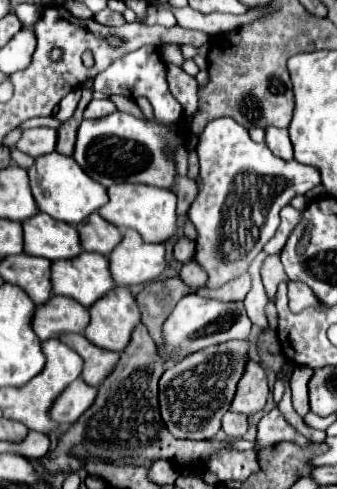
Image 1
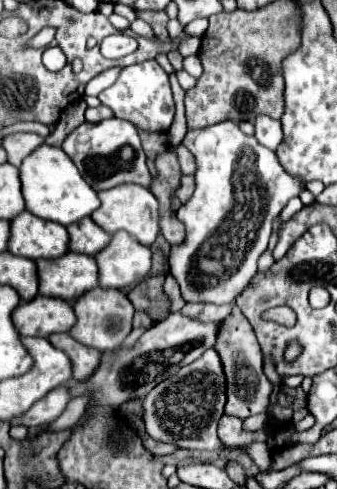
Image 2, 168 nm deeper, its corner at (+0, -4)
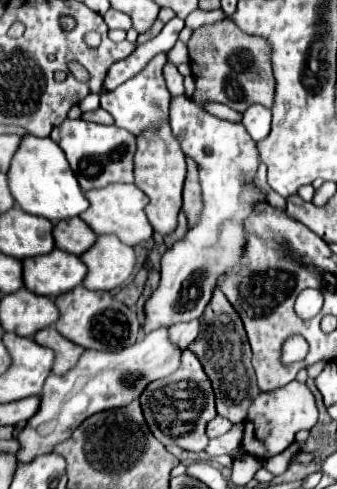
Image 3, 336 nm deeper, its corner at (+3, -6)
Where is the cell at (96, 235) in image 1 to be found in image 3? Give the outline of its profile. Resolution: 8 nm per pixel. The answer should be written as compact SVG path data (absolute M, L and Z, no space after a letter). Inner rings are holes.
M81 217L65 219L55 225L55 245L67 253L83 255L95 241L97 235Z

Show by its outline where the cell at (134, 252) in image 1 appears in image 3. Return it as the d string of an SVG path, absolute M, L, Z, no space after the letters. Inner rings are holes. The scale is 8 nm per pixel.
M101 235L97 243L81 255L87 265L87 279L83 285L93 291L113 291L121 287L135 269L133 247L119 241L115 235Z

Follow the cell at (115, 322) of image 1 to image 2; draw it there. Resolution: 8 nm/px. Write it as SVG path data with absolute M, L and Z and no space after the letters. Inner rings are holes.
M92 289L92 293L86 293L86 297L78 297L72 305L76 313L76 323L74 329L70 329L70 335L98 351L114 351L122 345L122 341L128 337L132 331L132 317L134 317L134 307L130 299L118 291L118 289Z

